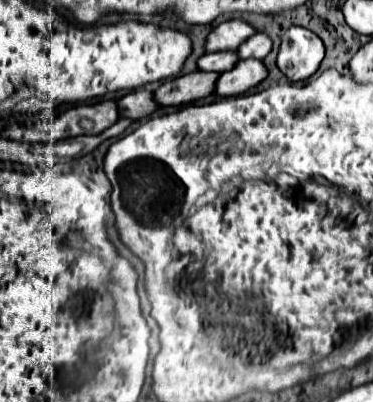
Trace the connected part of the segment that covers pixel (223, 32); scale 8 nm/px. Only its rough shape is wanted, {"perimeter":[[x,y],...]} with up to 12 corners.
{"perimeter":[[242,20],[216,26],[204,52],[236,50],[254,30]]}

